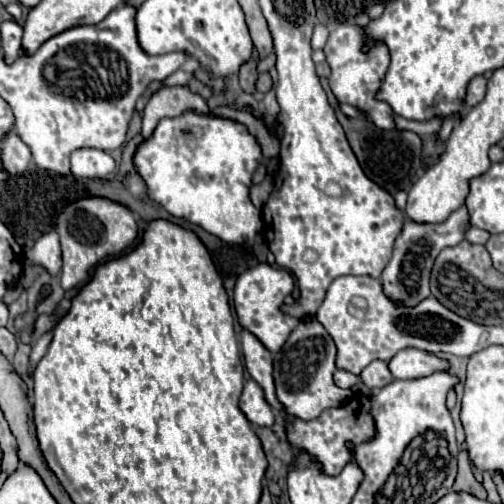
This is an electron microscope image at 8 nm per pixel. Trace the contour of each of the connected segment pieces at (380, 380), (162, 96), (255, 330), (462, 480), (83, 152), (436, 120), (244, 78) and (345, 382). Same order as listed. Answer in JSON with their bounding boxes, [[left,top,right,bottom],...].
[[361,361,393,389],[143,85,209,139],[233,263,299,353],[453,443,487,499],[71,149,115,179],[395,115,443,136],[239,61,257,93],[333,371,359,389]]

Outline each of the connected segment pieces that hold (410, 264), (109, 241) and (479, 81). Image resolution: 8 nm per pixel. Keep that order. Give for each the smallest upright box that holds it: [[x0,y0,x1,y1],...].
[[381,207,471,305],[57,197,139,291],[465,77,487,109]]

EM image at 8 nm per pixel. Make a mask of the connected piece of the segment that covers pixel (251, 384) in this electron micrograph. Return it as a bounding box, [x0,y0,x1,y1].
[239,379,275,427]

